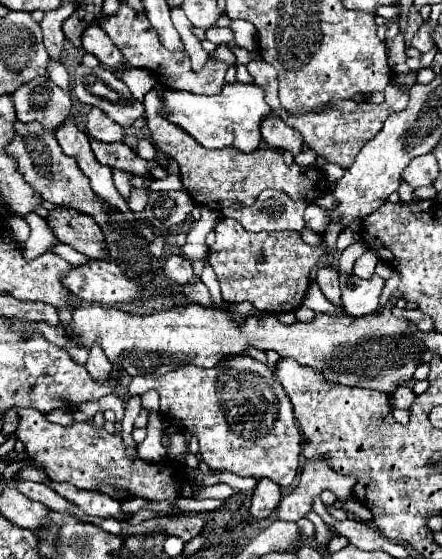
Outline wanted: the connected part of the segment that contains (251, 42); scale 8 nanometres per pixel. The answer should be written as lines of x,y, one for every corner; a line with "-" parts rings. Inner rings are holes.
231,21
229,29
233,31
235,43
247,51
255,51
257,49
257,29
251,27
251,23
247,21

